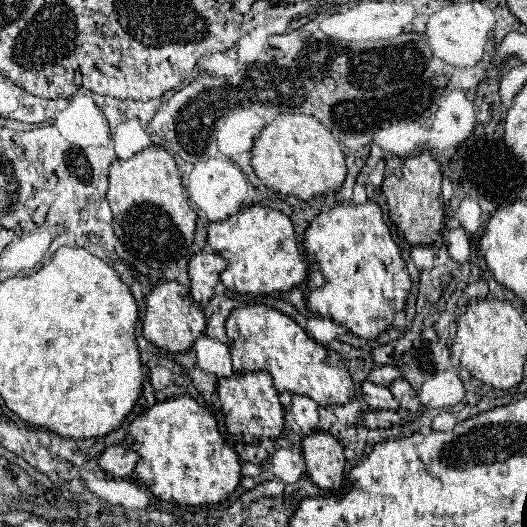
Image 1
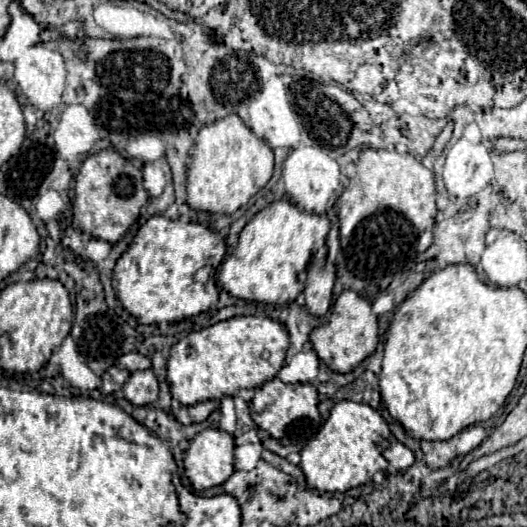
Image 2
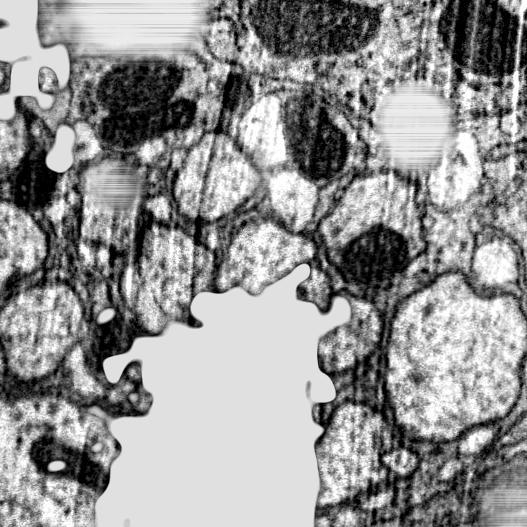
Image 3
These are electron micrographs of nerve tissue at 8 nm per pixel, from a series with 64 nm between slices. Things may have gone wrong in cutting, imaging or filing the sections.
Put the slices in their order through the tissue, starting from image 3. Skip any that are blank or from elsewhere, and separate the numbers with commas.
3, 2, 1

